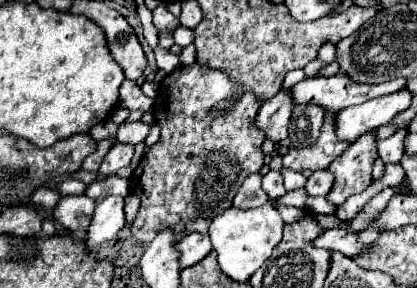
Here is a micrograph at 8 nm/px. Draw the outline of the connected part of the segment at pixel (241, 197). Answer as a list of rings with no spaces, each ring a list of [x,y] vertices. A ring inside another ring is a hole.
[[[251,174],[239,188],[233,198],[233,206],[247,210],[255,206],[263,206],[267,202],[267,194],[261,190],[261,174]]]

